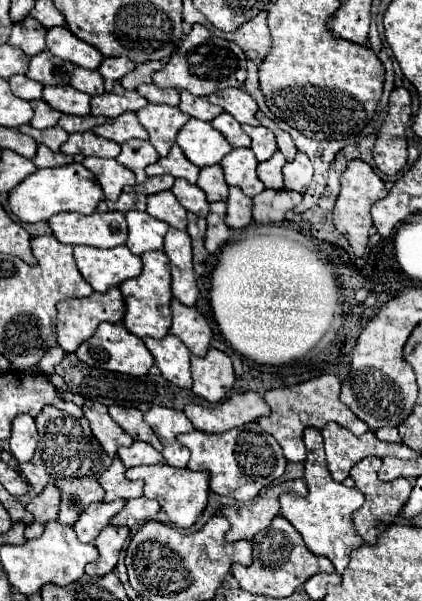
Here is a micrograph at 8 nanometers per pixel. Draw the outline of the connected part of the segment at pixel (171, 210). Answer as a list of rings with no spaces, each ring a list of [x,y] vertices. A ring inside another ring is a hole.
[[[166,190],[166,192],[158,192],[154,196],[148,198],[148,208],[146,212],[152,216],[152,218],[158,218],[162,222],[168,222],[172,228],[178,228],[178,230],[186,230],[186,210],[180,206],[180,202],[176,200],[176,196]]]

